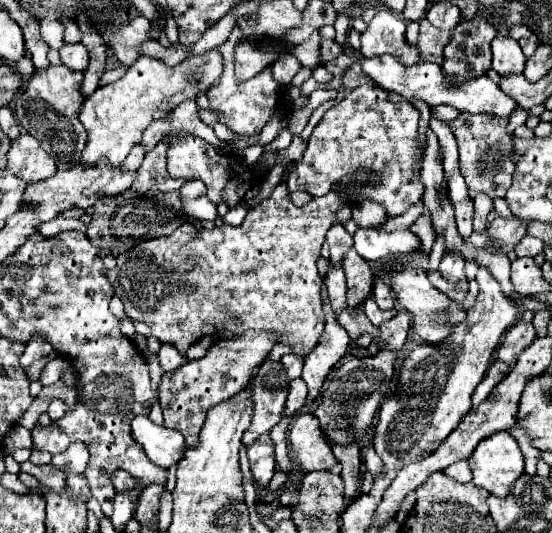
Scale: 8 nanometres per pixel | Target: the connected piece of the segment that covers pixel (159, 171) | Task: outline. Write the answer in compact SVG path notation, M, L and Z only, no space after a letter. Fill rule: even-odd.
M163 143L155 147L155 151L145 153L145 159L141 167L137 169L137 177L131 185L133 191L137 193L147 193L147 191L177 191L185 181L171 179L165 169L165 149Z

